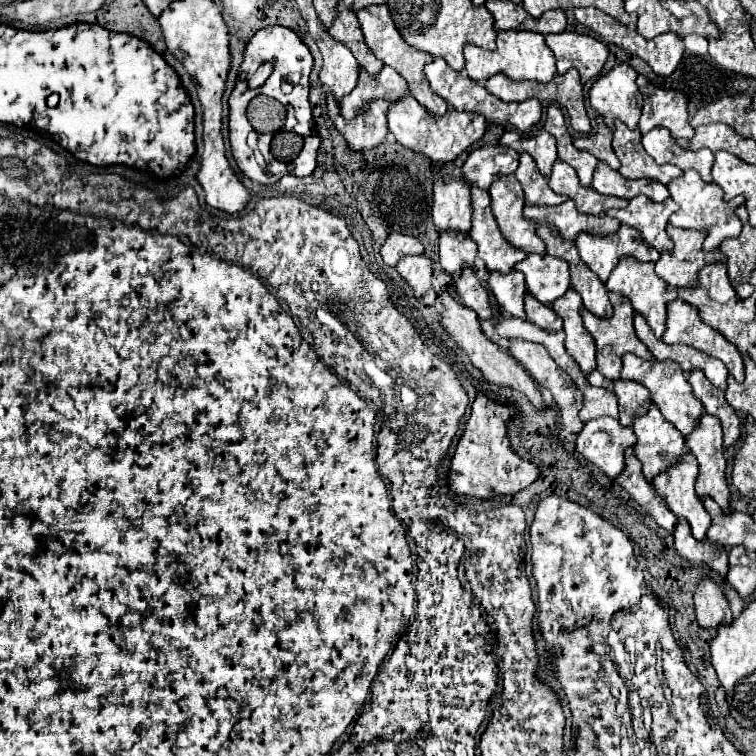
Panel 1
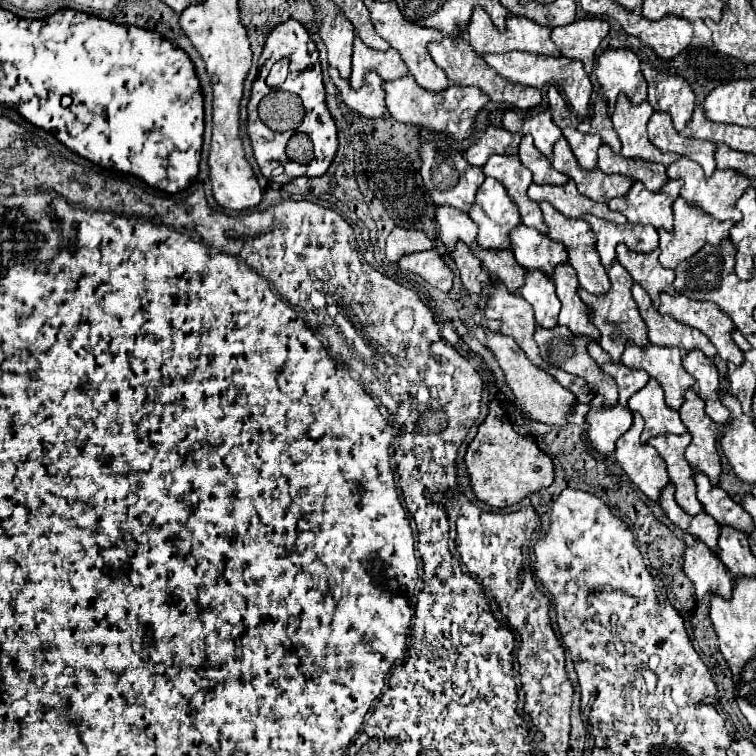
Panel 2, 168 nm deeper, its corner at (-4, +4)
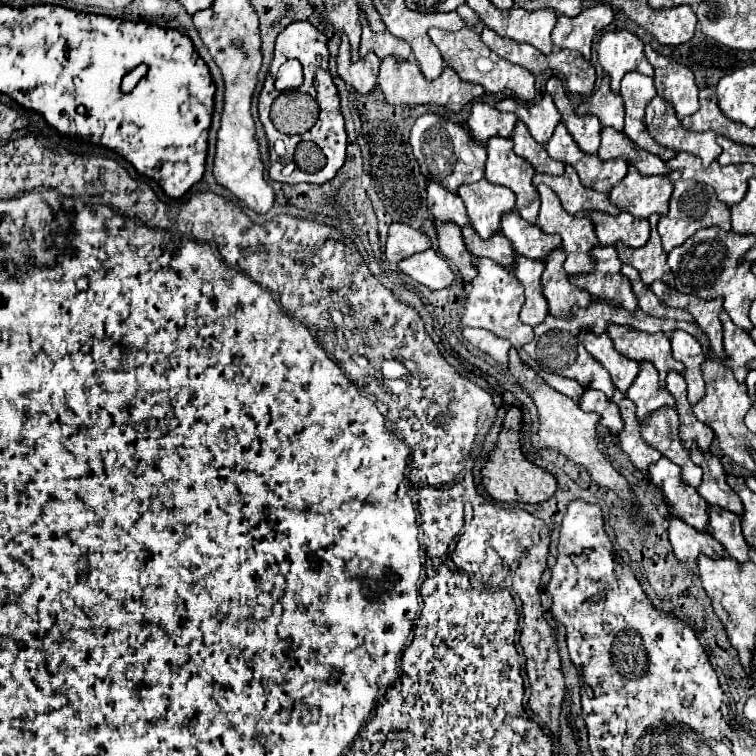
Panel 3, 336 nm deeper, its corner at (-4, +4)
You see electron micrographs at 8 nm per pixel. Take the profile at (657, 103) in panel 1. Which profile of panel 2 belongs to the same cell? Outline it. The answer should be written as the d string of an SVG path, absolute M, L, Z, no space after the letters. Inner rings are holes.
M643 64L643 76L649 84L647 102L653 106L653 110L671 114L675 130L681 132L689 124L695 108L695 94L689 82L679 76L663 74L649 64Z

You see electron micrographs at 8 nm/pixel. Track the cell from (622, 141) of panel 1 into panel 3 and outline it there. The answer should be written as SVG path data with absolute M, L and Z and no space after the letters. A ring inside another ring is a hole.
M629 72L621 80L621 96L625 102L625 134L643 150L657 154L663 160L675 156L673 150L661 146L651 134L645 130L645 106L651 98L657 96L653 78L643 76L639 72Z

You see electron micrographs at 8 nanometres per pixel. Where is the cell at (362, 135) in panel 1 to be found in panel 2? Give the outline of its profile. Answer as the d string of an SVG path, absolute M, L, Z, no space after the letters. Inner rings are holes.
M329 68L329 76L331 76L333 84L337 86L343 104L345 104L349 110L353 110L353 112L357 112L359 116L369 118L369 120L385 118L387 108L385 108L383 80L381 80L375 72L369 72L369 74L367 74L367 80L365 80L365 84L363 84L359 90L353 90L353 88L349 86L349 82L339 76L339 72L337 72L335 68Z

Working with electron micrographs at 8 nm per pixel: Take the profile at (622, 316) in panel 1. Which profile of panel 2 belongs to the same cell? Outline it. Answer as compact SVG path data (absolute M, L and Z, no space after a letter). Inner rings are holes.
M613 262L613 266L607 270L607 274L609 274L609 280L611 280L611 286L613 286L609 294L605 294L605 296L593 296L593 294L589 294L585 290L579 290L579 296L587 304L589 316L593 320L593 324L601 332L601 340L599 340L601 348L611 356L613 362L621 362L621 354L623 354L623 350L625 350L625 346L629 342L633 342L635 346L645 346L645 344L649 344L649 338L647 338L647 326L645 326L643 318L639 316L637 304L633 302L633 296L631 296L633 278L617 262Z

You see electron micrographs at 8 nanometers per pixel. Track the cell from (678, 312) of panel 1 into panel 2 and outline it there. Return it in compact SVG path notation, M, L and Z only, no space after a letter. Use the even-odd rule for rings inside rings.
M661 294L659 312L675 318L681 324L687 324L691 328L705 332L705 336L713 342L713 346L717 348L717 352L723 360L741 366L743 354L731 338L735 326L731 322L731 318L719 310L717 304L697 302L687 296Z

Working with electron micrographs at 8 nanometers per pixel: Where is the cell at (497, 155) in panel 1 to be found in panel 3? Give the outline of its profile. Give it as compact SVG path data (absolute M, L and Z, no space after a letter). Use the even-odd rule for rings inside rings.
M475 102L473 108L471 108L471 116L467 120L467 126L469 126L473 138L479 144L485 146L491 136L511 138L515 122L517 122L517 114L513 114L513 112L499 112L491 104Z

